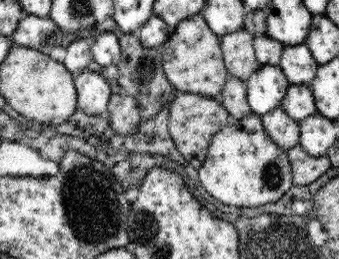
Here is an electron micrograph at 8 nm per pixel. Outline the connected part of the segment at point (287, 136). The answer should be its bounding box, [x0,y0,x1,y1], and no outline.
[259,106,300,151]

